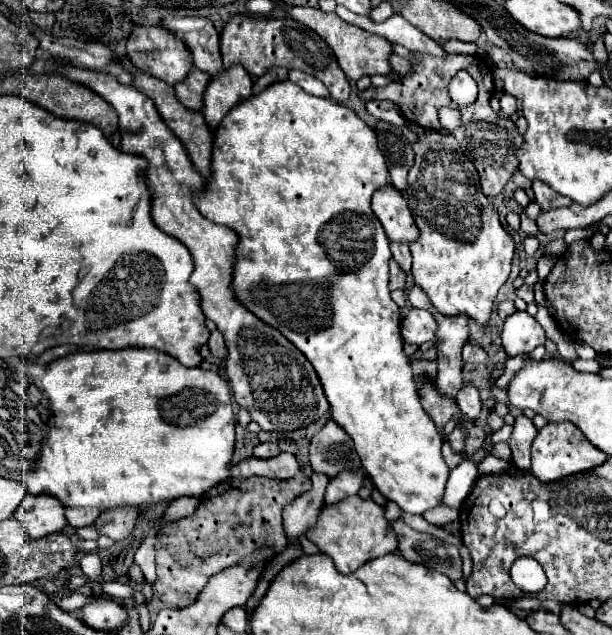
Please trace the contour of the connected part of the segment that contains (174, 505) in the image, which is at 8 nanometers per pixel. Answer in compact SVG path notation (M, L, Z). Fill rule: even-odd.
M182 496L182 498L176 498L170 502L170 506L166 508L166 520L164 522L174 522L182 516L188 516L192 514L200 504L200 498L198 496Z

